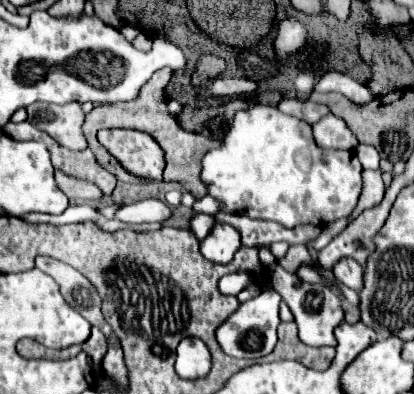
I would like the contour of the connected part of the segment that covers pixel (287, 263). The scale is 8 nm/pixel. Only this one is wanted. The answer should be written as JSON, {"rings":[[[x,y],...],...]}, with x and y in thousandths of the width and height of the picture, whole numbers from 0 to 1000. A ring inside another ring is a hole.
{"rings":[[[710,619],[710,624],[700,624],[696,629],[696,640],[691,640],[691,650],[671,665],[686,685],[720,685],[729,670],[749,670],[749,660],[754,660],[754,650],[749,650],[749,640],[744,640],[744,629],[739,624],[725,624],[725,619]]]}

